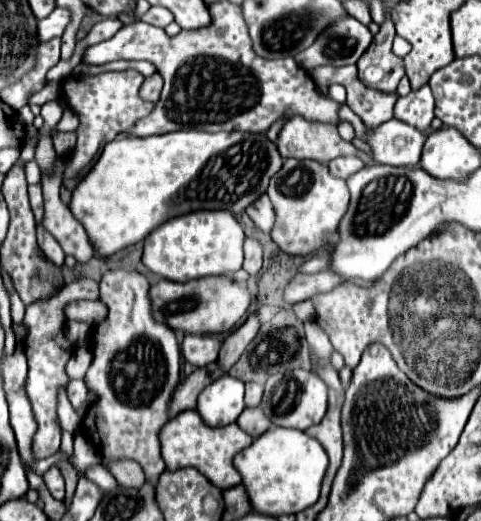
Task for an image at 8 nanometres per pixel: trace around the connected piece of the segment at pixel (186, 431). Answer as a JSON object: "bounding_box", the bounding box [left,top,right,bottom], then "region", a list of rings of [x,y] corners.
{"bounding_box":[159,411,253,489],"region":[[[185,411],[169,419],[161,427],[159,441],[161,441],[161,455],[169,471],[177,471],[183,467],[195,467],[219,489],[231,489],[233,485],[239,485],[243,481],[241,473],[233,465],[233,457],[241,449],[249,447],[253,443],[253,437],[249,437],[237,423],[231,423],[227,427],[209,427],[203,423],[197,411]]]}

